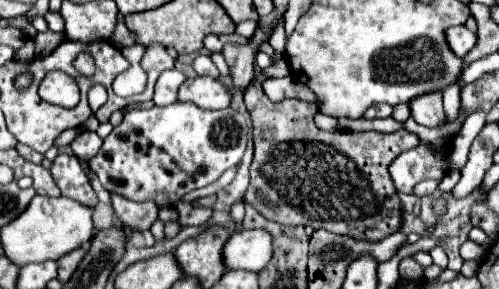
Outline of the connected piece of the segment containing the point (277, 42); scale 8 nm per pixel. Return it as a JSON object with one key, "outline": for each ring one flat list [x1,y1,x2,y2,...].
{"outline":[[279,24,269,40,273,50,285,50,285,24]]}

